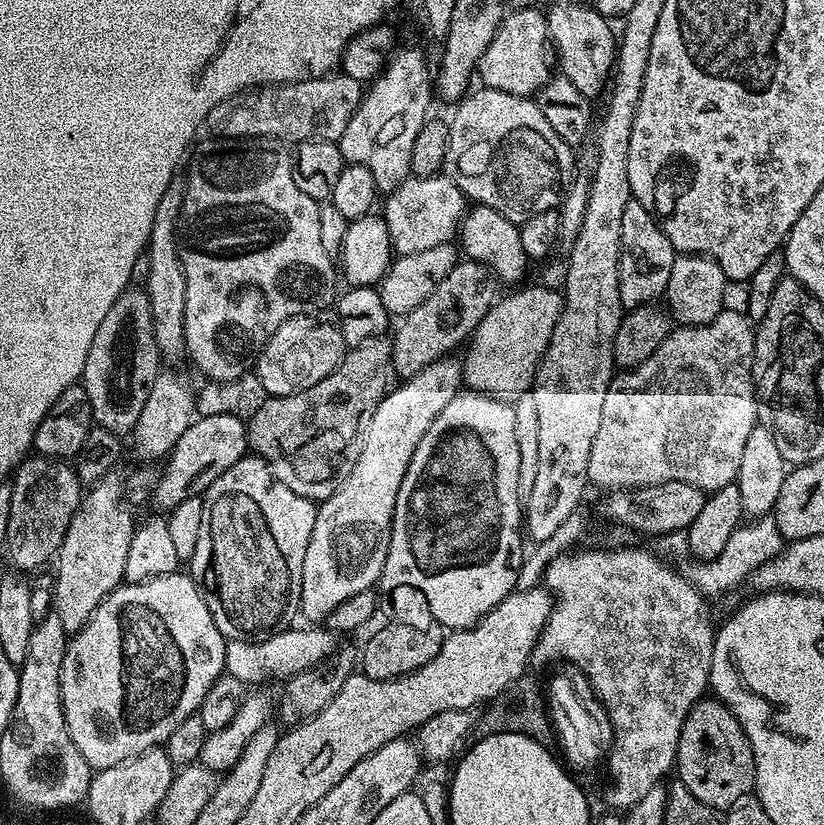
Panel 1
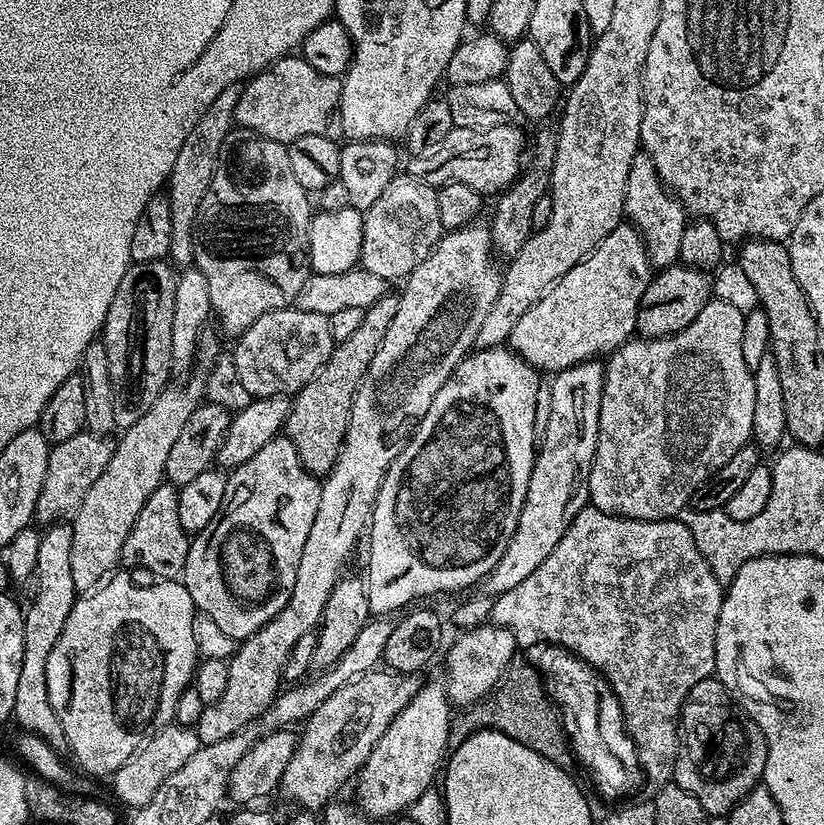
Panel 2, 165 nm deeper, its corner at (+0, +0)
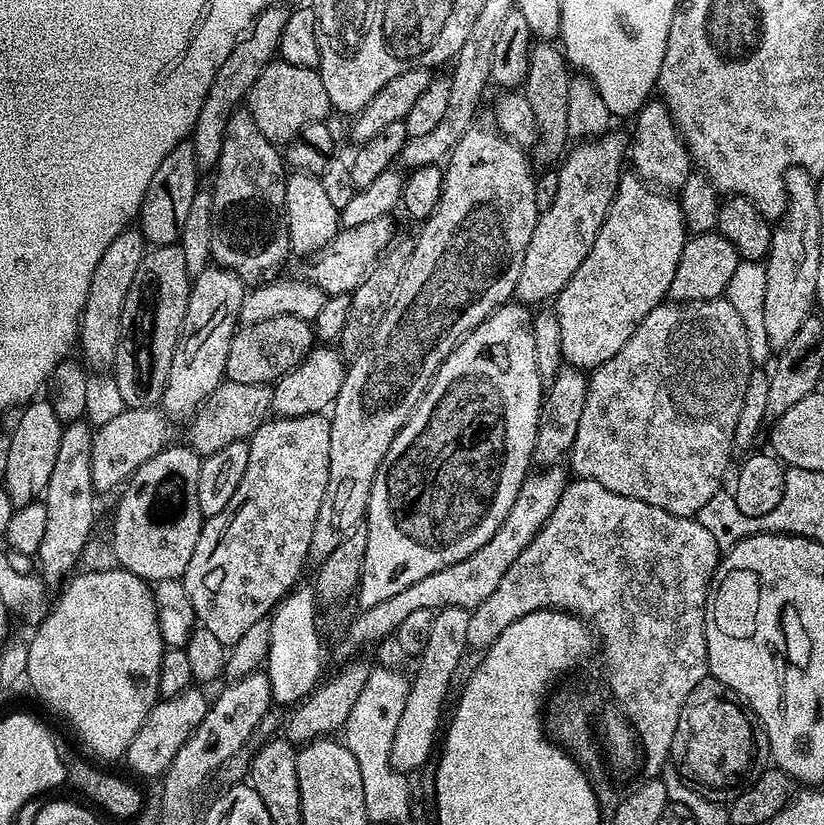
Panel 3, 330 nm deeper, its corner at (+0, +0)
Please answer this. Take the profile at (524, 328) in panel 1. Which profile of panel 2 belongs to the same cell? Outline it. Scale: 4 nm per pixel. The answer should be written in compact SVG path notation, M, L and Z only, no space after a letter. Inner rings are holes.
M622 222L591 252L574 270L570 270L560 281L548 291L510 330L507 347L516 355L541 373L555 374L564 368L572 368L584 360L599 357L599 352L611 354L628 343L636 332L636 311L640 305L642 294L646 290L649 280L654 275L654 269L648 263L648 255L644 249L642 238L635 228L627 222Z

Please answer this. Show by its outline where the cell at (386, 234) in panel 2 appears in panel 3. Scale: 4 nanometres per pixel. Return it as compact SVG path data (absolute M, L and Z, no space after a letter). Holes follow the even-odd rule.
M388 216L375 218L374 221L362 225L346 228L336 233L336 237L314 256L303 261L303 279L311 284L317 284L325 297L351 294L368 276L368 272L375 266L382 253L393 243L392 224Z

